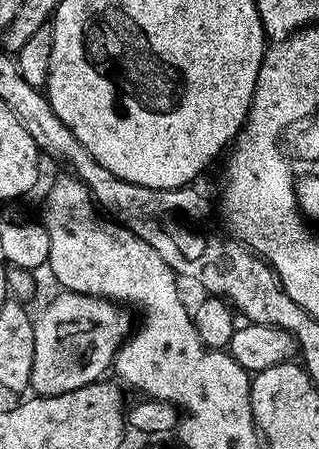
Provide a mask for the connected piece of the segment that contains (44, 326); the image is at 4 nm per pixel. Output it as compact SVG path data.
M67 291L57 294L34 317L34 367L30 389L41 397L62 395L101 380L107 374L104 372L112 369L112 360L134 329L133 314L117 302Z

